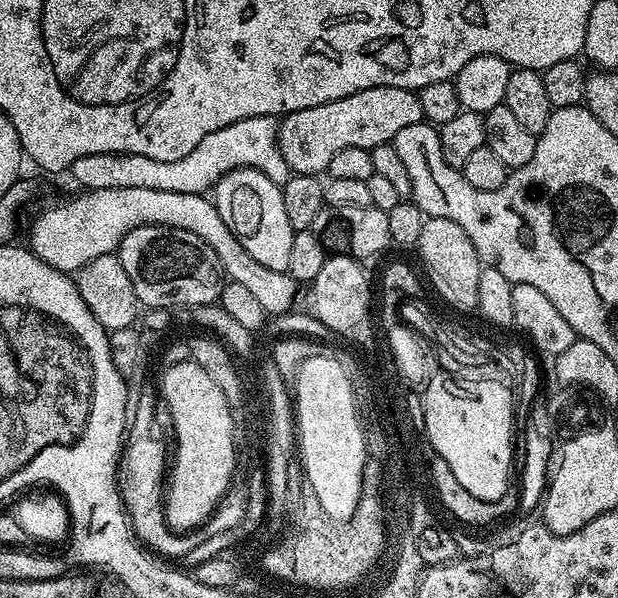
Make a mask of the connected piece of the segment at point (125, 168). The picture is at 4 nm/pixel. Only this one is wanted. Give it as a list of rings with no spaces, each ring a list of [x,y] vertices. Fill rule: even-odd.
[[[257,115],[256,117],[244,117],[244,121],[232,121],[232,125],[228,125],[224,129],[216,129],[216,133],[208,133],[208,137],[204,137],[204,141],[200,141],[200,145],[196,145],[196,149],[192,149],[192,153],[188,153],[188,157],[180,157],[180,161],[152,161],[152,157],[113,155],[111,151],[92,153],[88,157],[76,157],[76,161],[72,161],[68,175],[69,178],[72,177],[79,183],[77,185],[79,188],[87,191],[96,189],[168,189],[171,193],[200,195],[209,192],[214,184],[221,181],[230,171],[234,171],[238,167],[251,167],[264,173],[264,177],[268,177],[268,181],[281,185],[290,180],[292,172],[288,161],[284,161],[278,148],[278,125],[279,120],[272,115]]]

